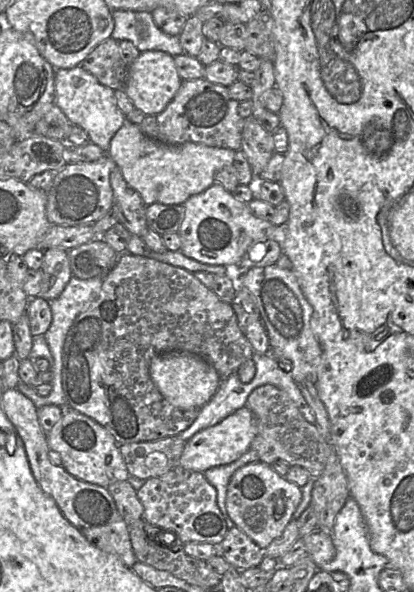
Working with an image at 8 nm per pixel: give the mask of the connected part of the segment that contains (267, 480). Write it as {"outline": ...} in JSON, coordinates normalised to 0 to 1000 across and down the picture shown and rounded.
{"outline":[[[618,779],[577,791],[558,806],[546,858],[565,885],[638,929],[684,900],[727,845],[720,819],[676,804],[650,784]]]}

